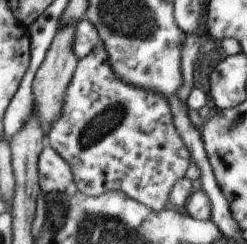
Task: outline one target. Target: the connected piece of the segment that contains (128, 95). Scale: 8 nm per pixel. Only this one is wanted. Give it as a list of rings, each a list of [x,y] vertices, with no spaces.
[[[102,43],[78,59],[62,99],[60,117],[50,123],[44,139],[70,165],[76,193],[100,197],[118,191],[156,213],[164,209],[172,185],[184,177],[190,163],[188,147],[176,131],[168,99],[124,83],[112,71]]]

